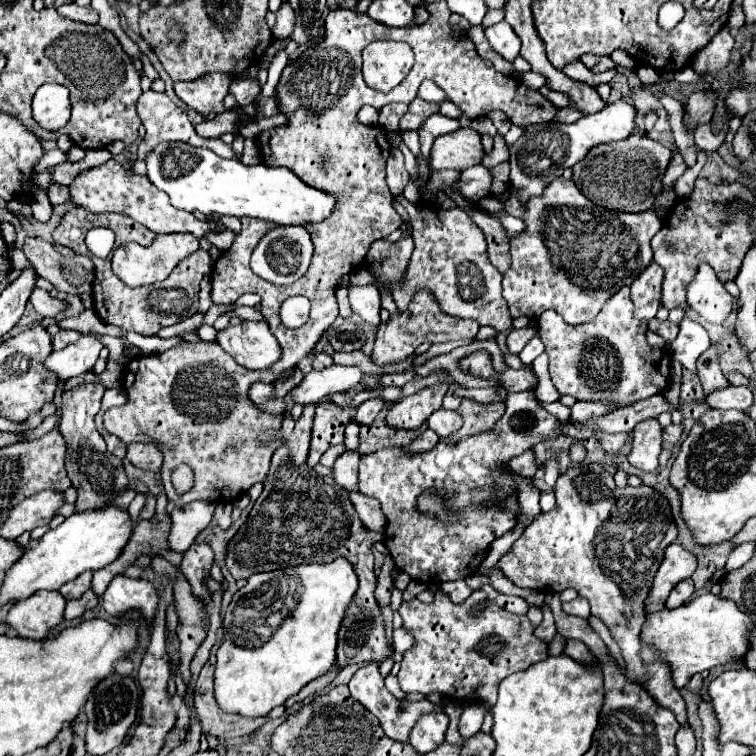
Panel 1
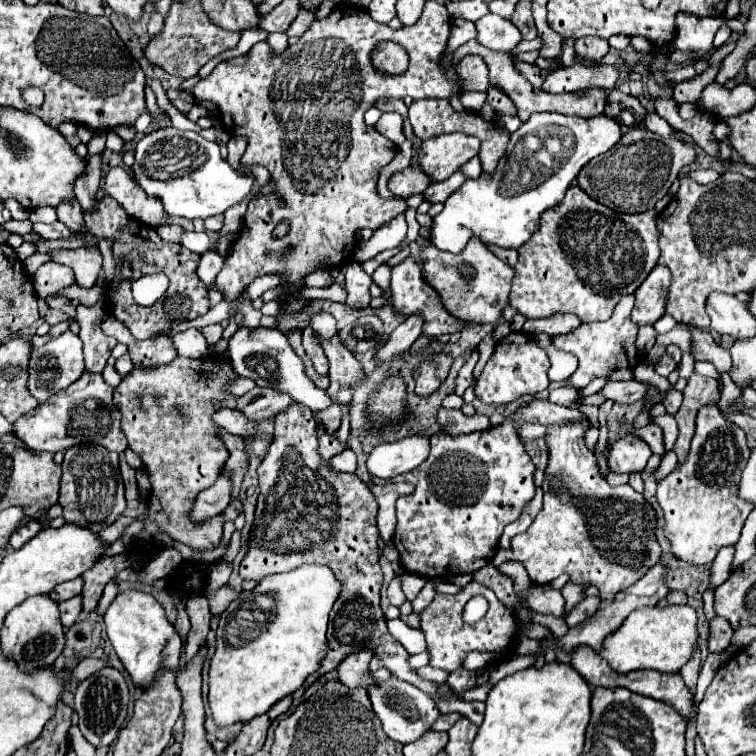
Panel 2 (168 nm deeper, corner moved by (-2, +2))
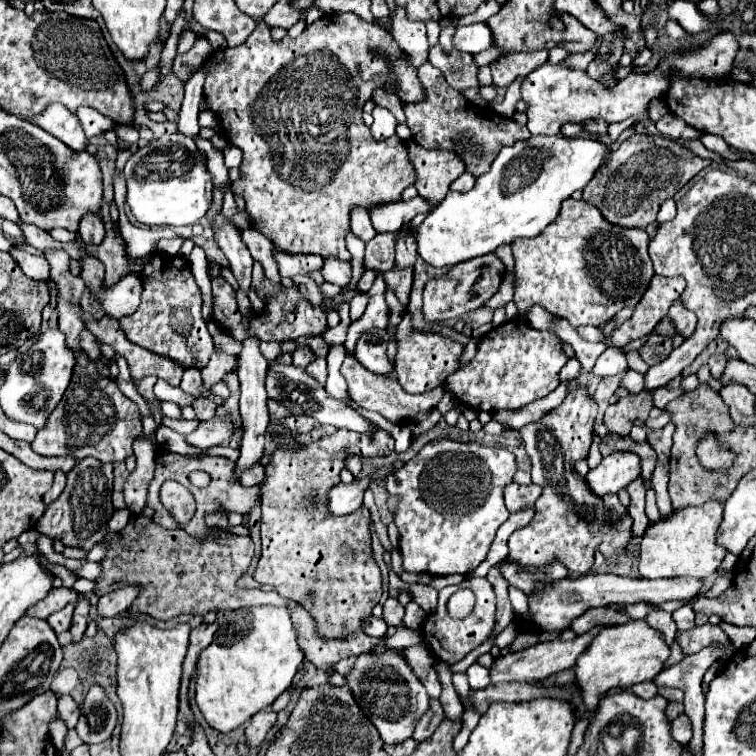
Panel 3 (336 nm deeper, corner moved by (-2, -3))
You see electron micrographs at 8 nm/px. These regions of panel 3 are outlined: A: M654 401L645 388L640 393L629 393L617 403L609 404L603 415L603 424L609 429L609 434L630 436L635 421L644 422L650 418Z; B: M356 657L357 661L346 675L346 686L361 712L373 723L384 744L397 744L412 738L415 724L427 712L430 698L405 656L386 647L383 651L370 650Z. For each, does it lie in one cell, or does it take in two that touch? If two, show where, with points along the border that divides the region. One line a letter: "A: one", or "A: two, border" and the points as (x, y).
A: one
B: one

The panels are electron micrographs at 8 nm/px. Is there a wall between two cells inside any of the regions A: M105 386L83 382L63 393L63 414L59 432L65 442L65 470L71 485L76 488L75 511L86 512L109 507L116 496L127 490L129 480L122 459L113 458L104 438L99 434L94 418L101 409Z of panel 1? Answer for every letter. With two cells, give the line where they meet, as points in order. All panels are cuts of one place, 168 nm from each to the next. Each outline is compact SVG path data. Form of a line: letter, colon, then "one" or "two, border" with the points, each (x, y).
A: one

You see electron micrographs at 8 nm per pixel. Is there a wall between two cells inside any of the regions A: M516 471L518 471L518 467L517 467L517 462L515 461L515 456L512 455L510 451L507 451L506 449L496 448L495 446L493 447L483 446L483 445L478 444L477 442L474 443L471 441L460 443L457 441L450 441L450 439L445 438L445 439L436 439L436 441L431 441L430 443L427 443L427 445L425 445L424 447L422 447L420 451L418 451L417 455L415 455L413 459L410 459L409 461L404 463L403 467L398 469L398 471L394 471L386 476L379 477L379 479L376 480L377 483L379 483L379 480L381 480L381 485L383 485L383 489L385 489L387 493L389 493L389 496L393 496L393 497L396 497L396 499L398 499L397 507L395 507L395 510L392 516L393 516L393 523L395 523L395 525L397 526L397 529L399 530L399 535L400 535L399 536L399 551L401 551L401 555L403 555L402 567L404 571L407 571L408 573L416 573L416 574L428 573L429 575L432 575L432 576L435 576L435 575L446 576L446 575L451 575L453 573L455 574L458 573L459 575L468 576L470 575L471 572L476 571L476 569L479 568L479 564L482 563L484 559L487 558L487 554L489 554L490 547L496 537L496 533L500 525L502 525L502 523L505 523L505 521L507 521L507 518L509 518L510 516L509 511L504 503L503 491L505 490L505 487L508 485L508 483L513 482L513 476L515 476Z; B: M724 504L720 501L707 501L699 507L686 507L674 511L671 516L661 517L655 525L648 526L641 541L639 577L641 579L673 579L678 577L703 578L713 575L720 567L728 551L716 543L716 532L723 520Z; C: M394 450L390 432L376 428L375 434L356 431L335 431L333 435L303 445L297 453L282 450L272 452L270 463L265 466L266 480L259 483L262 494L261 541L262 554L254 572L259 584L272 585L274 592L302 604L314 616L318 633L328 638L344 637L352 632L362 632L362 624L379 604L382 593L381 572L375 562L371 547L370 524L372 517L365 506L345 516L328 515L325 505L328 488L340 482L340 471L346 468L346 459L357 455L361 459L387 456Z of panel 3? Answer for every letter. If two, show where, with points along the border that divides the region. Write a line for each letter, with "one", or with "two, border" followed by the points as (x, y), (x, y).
A: one
B: one
C: one

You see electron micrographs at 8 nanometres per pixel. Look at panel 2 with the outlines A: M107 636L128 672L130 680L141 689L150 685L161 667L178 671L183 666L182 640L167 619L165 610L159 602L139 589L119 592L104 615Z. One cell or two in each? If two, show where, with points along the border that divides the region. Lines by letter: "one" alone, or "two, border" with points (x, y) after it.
A: one

